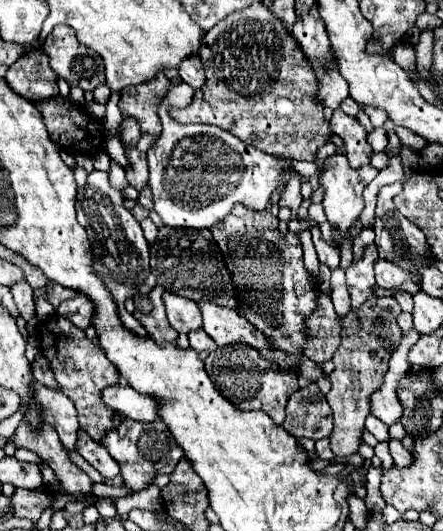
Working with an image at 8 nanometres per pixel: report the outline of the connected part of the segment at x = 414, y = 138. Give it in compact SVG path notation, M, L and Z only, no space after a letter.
M395 125L395 135L399 137L399 143L401 143L401 147L407 147L407 149L411 149L411 151L423 151L425 147L427 147L427 141L423 139L423 137L419 137L419 135L415 135L413 131L407 131L405 127L399 127L399 125Z

